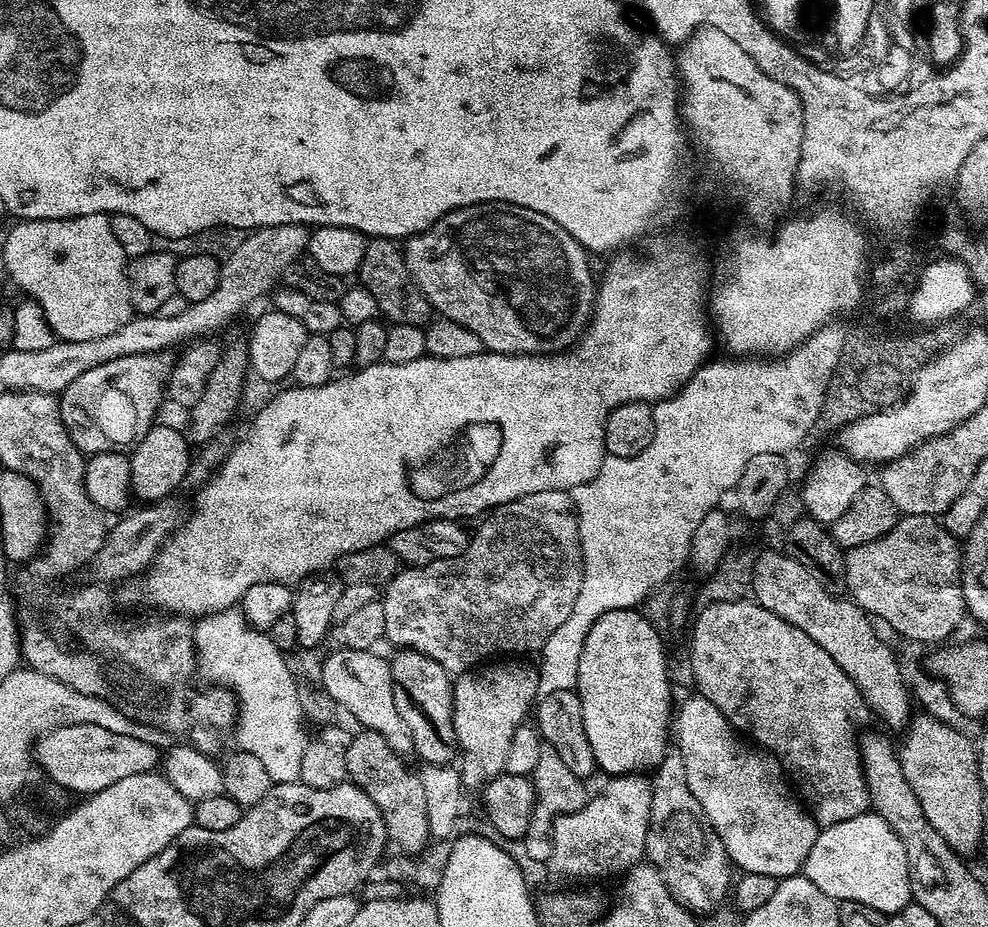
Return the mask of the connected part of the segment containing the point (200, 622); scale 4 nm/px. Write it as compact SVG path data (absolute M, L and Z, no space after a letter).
M226 608L197 619L194 624L196 671L201 681L229 688L236 696L238 719L234 725L239 751L254 754L266 766L273 784L299 781L306 743L304 711L288 669L285 653L270 642L267 631L252 627L243 612Z

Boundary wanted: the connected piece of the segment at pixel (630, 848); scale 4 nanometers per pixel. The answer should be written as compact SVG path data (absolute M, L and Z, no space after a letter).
M629 774L605 779L604 789L593 795L582 806L582 810L571 812L569 816L559 816L552 827L552 853L546 862L556 876L564 880L600 880L603 876L616 876L633 868L645 859L646 830L650 818L652 786L644 774Z

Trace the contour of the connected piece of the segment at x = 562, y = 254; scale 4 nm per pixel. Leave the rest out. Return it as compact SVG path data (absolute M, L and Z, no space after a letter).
M471 204L454 208L417 236L403 241L406 270L443 319L466 326L490 352L515 356L542 356L562 352L580 339L596 305L598 280L588 265L589 253L554 218L526 206Z

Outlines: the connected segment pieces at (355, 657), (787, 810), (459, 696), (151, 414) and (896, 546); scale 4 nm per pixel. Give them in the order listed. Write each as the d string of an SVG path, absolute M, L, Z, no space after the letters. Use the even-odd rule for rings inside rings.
M337 647L337 652L327 653L322 666L322 682L341 709L356 716L361 729L377 732L390 742L397 750L411 749L410 730L406 730L406 722L402 722L402 714L398 714L396 690L392 687L392 665L383 660L372 650L354 650ZM405 748L405 749L404 749Z
M691 695L681 704L679 701L675 709L674 736L675 739L676 736L680 739L678 751L684 757L686 782L690 786L690 794L698 798L707 827L722 842L729 861L737 869L740 867L741 873L764 874L777 878L795 877L792 875L803 869L804 859L815 842L818 833L816 819L786 783L785 773L775 756L741 739L736 729L720 713L718 706L710 703L705 696Z
M496 662L459 673L452 686L454 734L457 749L462 753L458 767L460 782L465 789L483 789L489 780L504 772L514 732L529 719L540 692L540 677L535 667L492 663Z
M168 350L130 354L78 374L58 396L60 417L74 446L88 456L99 452L127 453L135 448L157 423L156 411L166 400L168 373L173 363L173 353Z
M901 515L896 521L896 525L886 534L882 534L880 538L874 542L866 542L864 546L850 548L844 554L844 575L843 583L848 583L847 595L850 599L868 613L869 617L875 618L881 625L889 624L894 631L900 636L905 636L908 640L913 640L916 644L932 644L937 645L949 639L948 636L960 624L960 619L965 619L966 609L964 607L964 594L960 591L960 565L962 563L962 548L958 543L957 537L950 535L944 528L943 523L935 516L905 516Z

